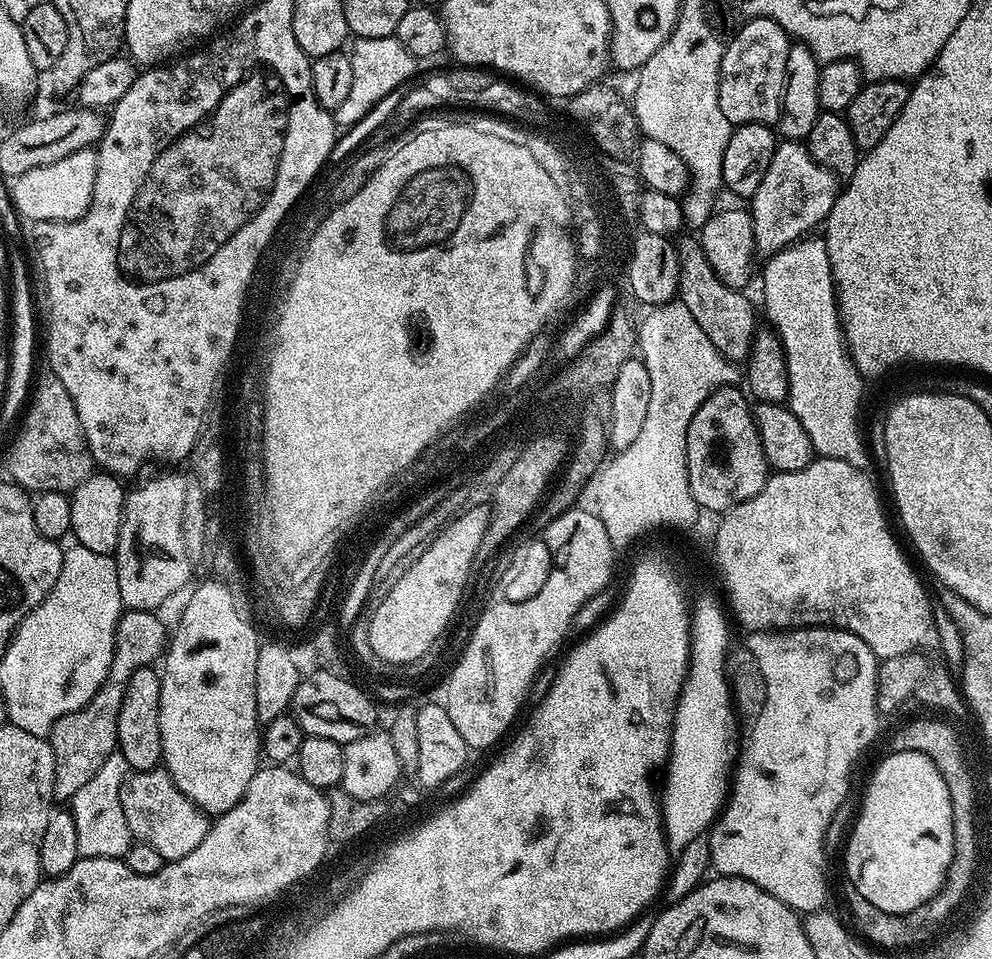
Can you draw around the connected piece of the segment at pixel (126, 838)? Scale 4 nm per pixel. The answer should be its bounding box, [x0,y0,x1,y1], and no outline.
[70,750,134,859]

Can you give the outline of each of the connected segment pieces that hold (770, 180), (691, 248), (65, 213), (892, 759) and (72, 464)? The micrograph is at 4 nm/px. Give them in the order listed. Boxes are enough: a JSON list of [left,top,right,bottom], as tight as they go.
[[750,139,838,258],[676,235,758,362],[11,148,96,221],[844,751,954,916],[7,370,94,494]]

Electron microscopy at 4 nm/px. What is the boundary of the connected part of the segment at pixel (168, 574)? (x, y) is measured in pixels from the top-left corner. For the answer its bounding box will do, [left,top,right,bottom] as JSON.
[115,470,190,610]

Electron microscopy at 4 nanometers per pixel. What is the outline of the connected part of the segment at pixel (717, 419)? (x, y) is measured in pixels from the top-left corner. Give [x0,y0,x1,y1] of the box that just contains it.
[686,386,770,514]

